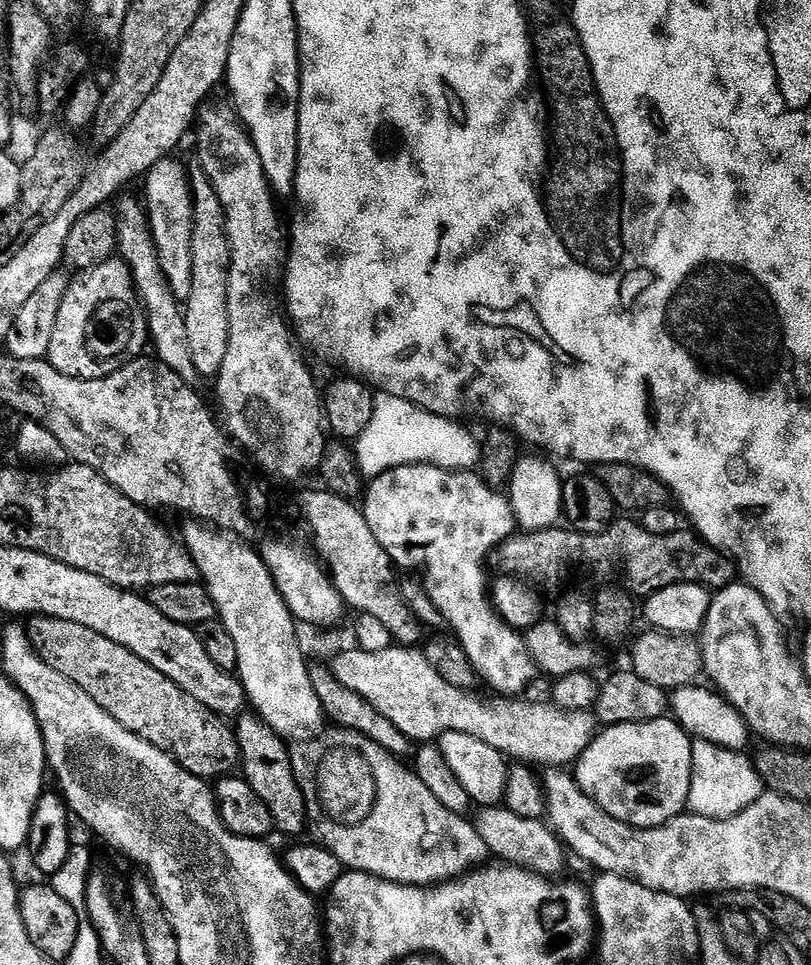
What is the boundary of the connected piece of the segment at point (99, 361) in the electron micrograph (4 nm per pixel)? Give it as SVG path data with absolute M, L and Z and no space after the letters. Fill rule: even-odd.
M64 296L58 309L56 324L50 334L49 350L46 355L48 363L64 377L82 381L109 376L127 363L126 352L132 336L123 331L128 326L128 320L122 314L114 314L116 310L124 307L121 301L79 301L68 300L68 297ZM102 331L106 331L105 337L100 337Z

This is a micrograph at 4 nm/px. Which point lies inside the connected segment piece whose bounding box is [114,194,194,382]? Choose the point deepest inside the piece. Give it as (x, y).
(166, 320)

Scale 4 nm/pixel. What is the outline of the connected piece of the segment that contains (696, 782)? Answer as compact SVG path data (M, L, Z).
M693 739L692 777L690 778L690 798L688 808L695 815L708 812L706 818L725 820L737 816L746 806L750 806L766 791L766 785L760 779L755 763L748 760L739 751L723 748L714 742Z

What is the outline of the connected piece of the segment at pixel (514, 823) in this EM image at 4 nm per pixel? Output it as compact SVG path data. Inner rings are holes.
M486 806L474 817L477 834L484 840L489 853L503 863L513 863L545 878L558 873L566 852L560 838L543 819L528 819L516 815L504 806Z

